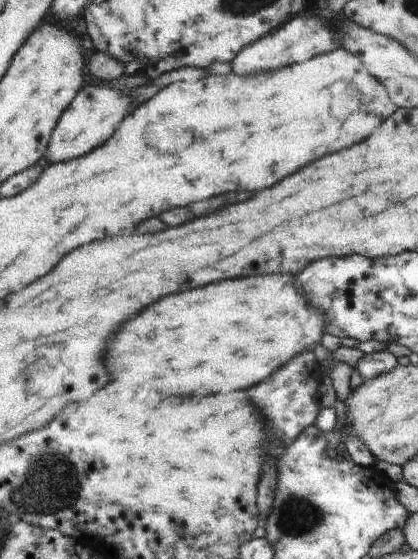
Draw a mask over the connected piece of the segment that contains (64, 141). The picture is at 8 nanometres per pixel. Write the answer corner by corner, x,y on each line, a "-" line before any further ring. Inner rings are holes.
89,83
58,122
50,138
50,150
47,150
46,160
49,164
69,162
90,154
99,146
106,145
113,137
115,130
122,125
123,118
130,114
131,102
133,102
131,95
119,88
109,88
103,84
93,86

